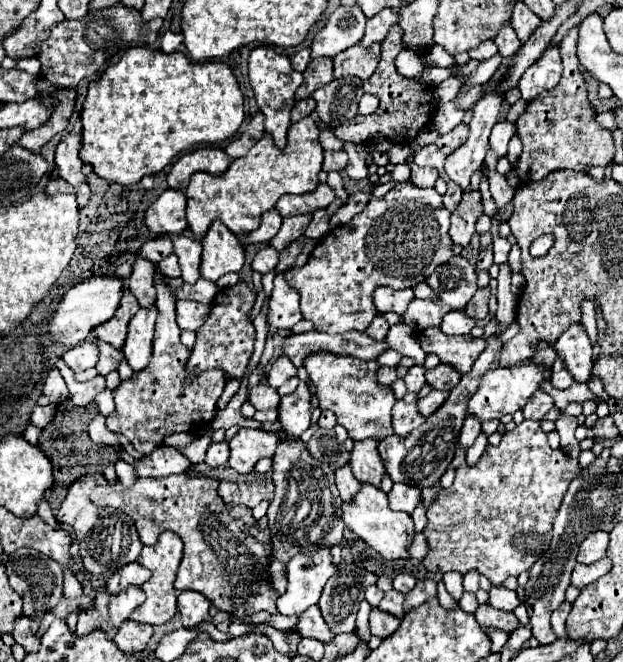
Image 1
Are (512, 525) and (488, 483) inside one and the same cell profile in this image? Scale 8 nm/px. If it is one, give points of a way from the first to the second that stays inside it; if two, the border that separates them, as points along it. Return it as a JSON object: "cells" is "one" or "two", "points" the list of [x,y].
{"cells":"one","points":[[500,501]]}

